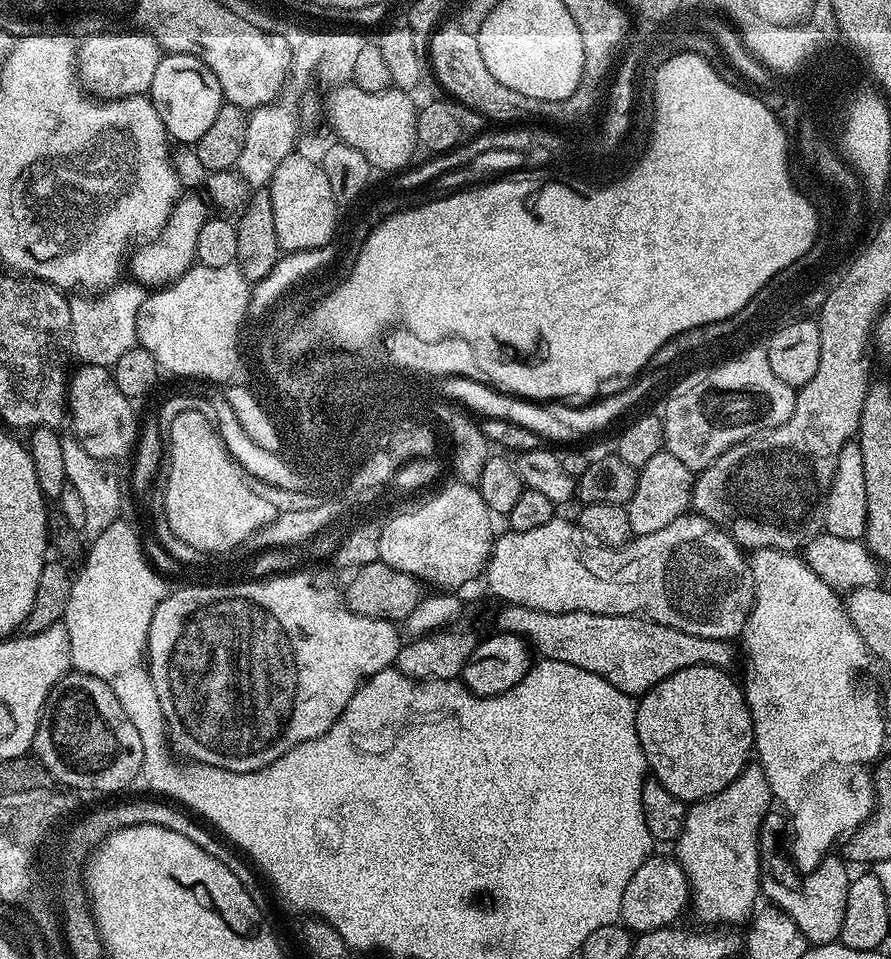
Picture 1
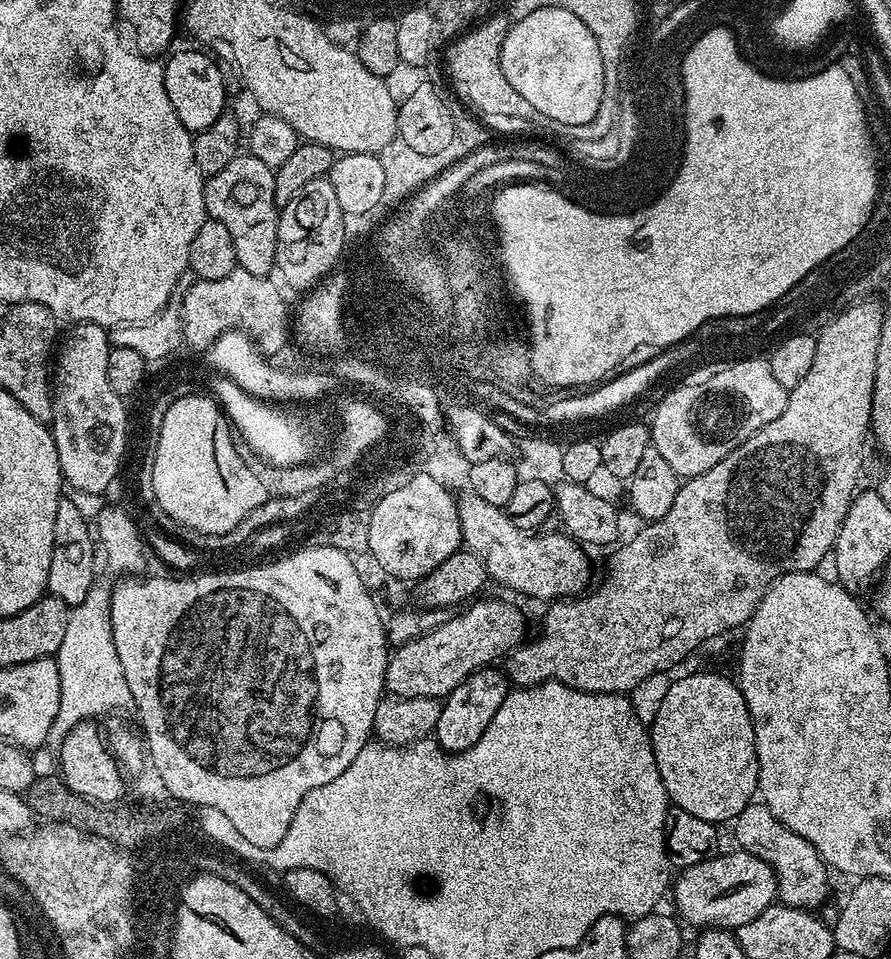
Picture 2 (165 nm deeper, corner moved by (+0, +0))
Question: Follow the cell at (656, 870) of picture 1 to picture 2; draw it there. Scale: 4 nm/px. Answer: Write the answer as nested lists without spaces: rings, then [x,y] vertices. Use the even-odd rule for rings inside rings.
[[[735,851],[725,856],[713,854],[707,860],[683,869],[677,880],[675,877],[670,896],[676,899],[675,911],[685,925],[700,924],[735,930],[746,926],[746,922],[754,922],[754,918],[758,918],[758,914],[762,914],[762,910],[777,899],[775,868],[754,854]]]

